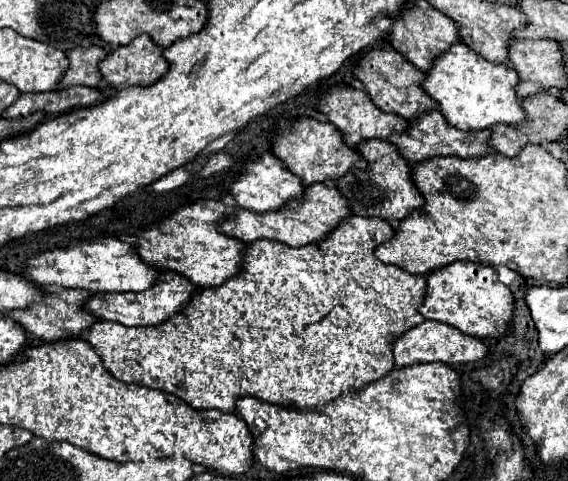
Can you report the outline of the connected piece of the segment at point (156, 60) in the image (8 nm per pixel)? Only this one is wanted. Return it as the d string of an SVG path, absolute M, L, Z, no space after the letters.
M148 34L138 36L128 46L110 52L100 64L104 80L112 86L150 86L170 70L164 58L164 48L158 46Z

